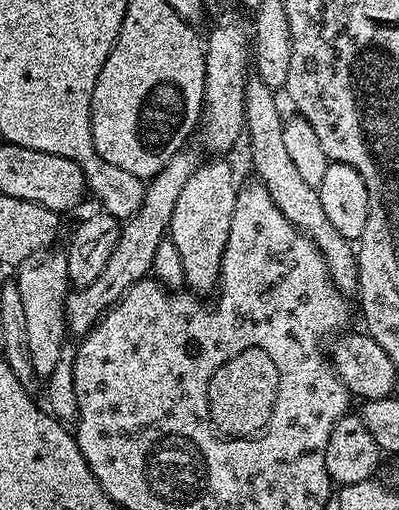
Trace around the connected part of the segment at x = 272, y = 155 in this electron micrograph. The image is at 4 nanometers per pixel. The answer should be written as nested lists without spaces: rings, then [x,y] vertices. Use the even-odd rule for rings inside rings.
[[[249,78],[246,85],[246,109],[244,110],[244,126],[246,128],[246,143],[252,146],[252,167],[256,170],[255,178],[264,184],[270,193],[274,205],[280,212],[301,231],[322,253],[326,261],[326,269],[330,273],[330,281],[345,297],[351,296],[357,290],[360,277],[360,266],[356,263],[356,251],[353,244],[326,217],[326,209],[322,209],[322,201],[317,188],[310,185],[298,173],[290,152],[286,149],[284,140],[285,120],[280,119],[280,111],[276,108],[273,88],[268,87],[261,79]]]

